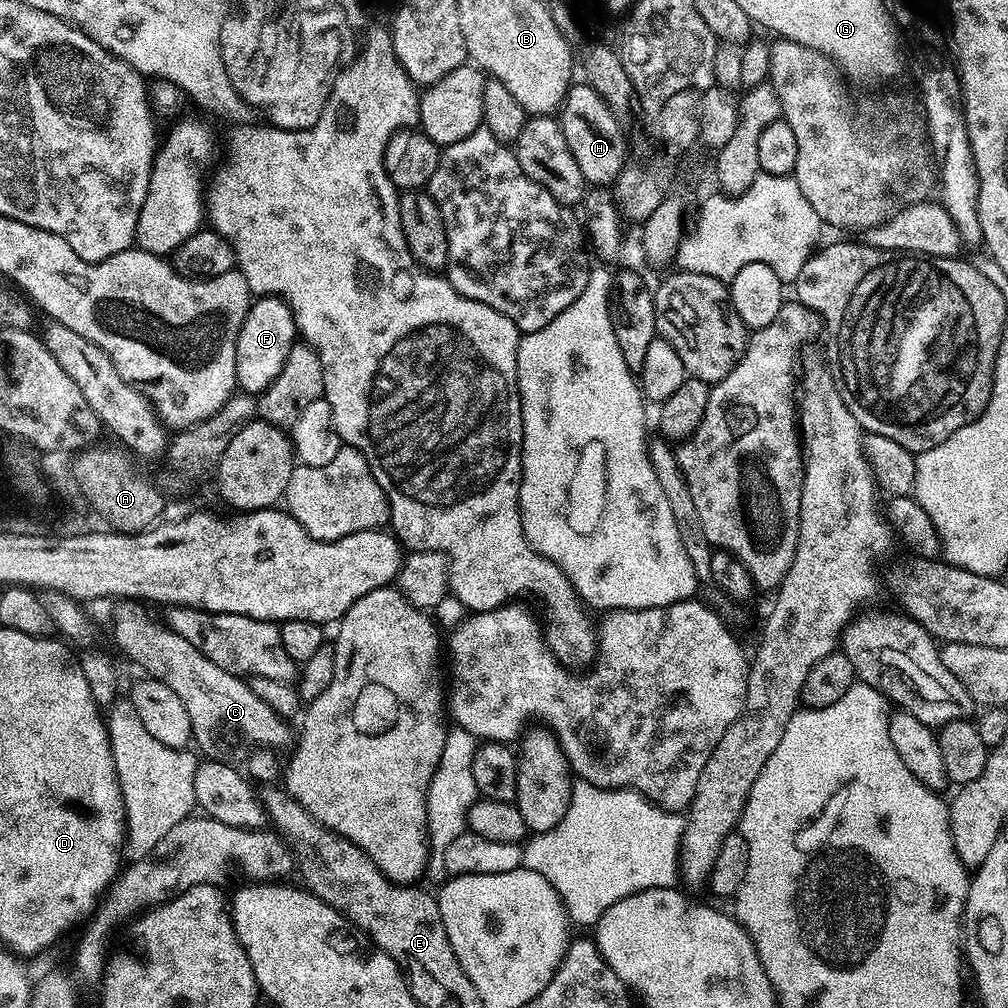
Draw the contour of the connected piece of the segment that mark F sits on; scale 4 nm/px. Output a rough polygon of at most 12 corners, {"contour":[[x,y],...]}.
{"contour":[[252,301],[236,343],[239,391],[264,392],[297,343],[288,303]]}

